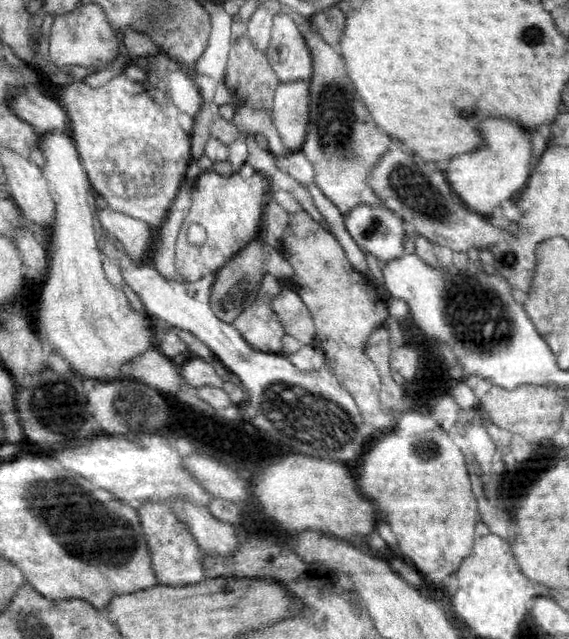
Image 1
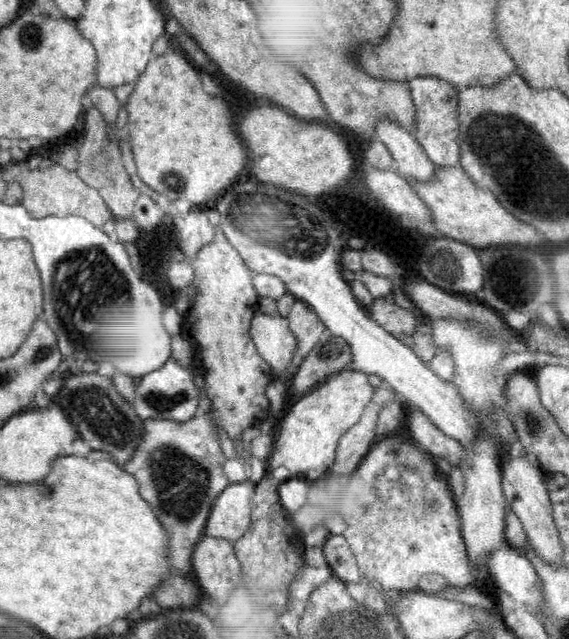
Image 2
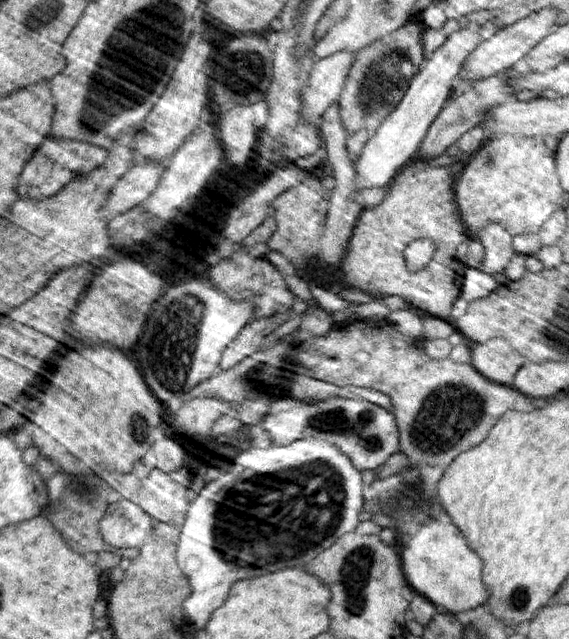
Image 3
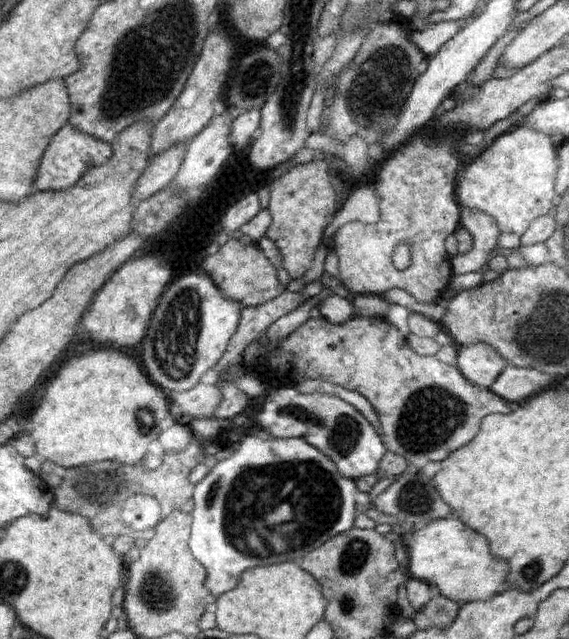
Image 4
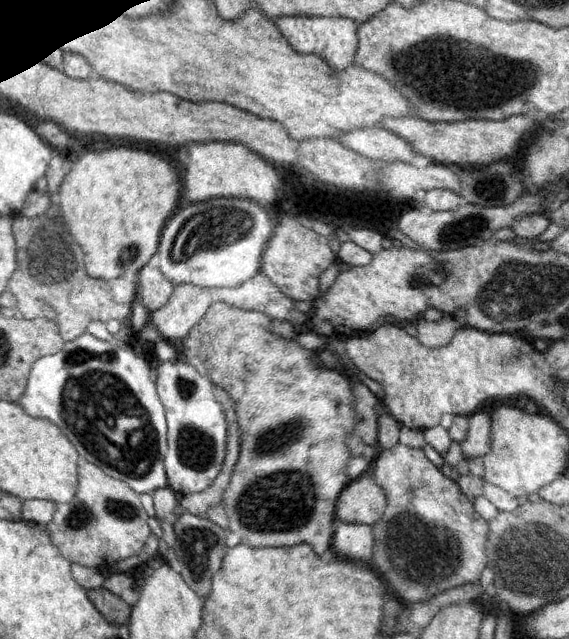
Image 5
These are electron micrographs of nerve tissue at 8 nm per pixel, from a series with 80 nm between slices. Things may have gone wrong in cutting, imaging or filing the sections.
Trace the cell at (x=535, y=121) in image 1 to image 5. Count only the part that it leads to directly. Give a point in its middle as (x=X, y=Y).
(x=275, y=630)

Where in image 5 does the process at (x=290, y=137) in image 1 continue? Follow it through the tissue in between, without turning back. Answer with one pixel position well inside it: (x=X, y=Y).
(x=361, y=502)

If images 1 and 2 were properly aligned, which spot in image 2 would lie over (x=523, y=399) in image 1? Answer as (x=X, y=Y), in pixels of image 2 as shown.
(x=65, y=210)

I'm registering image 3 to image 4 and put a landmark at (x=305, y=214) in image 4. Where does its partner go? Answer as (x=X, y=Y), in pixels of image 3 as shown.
(x=312, y=225)

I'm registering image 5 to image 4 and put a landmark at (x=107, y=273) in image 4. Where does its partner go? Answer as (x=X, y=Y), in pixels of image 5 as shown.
(x=235, y=137)

